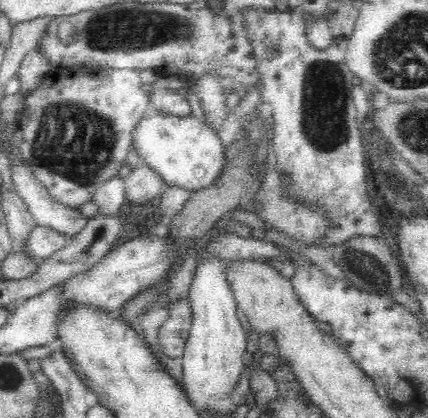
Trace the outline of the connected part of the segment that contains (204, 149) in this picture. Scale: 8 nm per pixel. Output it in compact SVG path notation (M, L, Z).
M151 110L138 124L133 142L140 160L154 167L164 177L167 186L176 186L191 194L207 190L220 182L220 178L232 166L218 130L192 115L178 118Z

